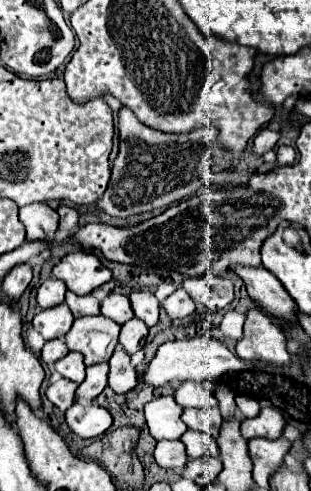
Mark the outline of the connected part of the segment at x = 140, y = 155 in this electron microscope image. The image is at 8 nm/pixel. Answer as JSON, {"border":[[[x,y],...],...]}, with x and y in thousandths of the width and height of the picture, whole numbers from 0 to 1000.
{"border":[[[389,218],[376,259],[383,259],[383,316],[370,320],[363,340],[357,340],[350,381],[318,409],[325,430],[344,438],[363,438],[363,442],[421,442],[421,438],[492,430],[492,426],[531,426],[550,413],[563,413],[601,397],[633,393],[633,385],[653,377],[640,365],[640,352],[653,344],[717,348],[717,344],[736,344],[749,336],[749,316],[704,303],[704,295],[691,287],[698,267],[685,263],[685,255],[659,255],[621,271],[537,275],[537,271],[505,271],[498,263],[453,255],[408,218]]]}

